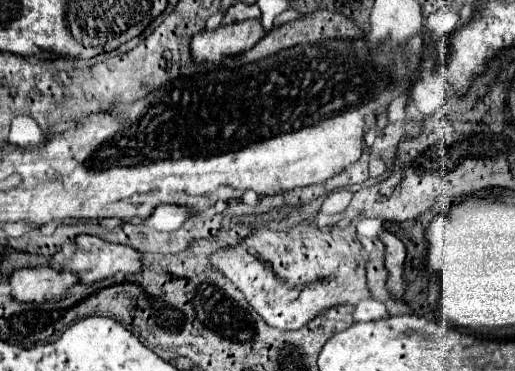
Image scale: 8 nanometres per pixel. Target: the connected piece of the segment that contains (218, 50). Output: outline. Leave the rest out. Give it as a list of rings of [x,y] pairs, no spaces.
[[[260,21],[220,25],[216,31],[202,31],[192,37],[192,61],[198,65],[220,63],[224,57],[250,51],[264,35],[266,31]]]

